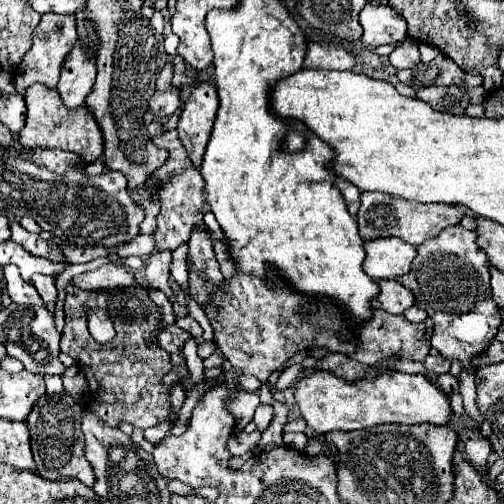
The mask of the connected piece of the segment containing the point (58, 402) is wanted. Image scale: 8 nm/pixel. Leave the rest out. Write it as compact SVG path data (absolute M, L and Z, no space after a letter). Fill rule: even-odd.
M43 394L37 404L33 406L27 426L31 430L31 448L37 464L37 474L47 480L59 480L63 476L77 478L85 486L93 486L95 474L85 460L83 452L83 438L81 438L81 406L73 402L71 396L49 396Z

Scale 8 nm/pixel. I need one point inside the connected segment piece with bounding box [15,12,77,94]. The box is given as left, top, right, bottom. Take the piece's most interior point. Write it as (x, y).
(55, 37)

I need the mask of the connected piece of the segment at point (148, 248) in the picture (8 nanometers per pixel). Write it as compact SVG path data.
M137 234L131 242L117 246L117 256L127 258L127 256L149 256L155 252L155 238L151 234Z

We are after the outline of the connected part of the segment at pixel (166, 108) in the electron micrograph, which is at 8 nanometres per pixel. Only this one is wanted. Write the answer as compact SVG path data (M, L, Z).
M167 88L165 92L155 92L151 98L149 98L149 112L159 118L159 120L165 120L173 114L177 114L181 108L183 108L183 90L181 88Z

